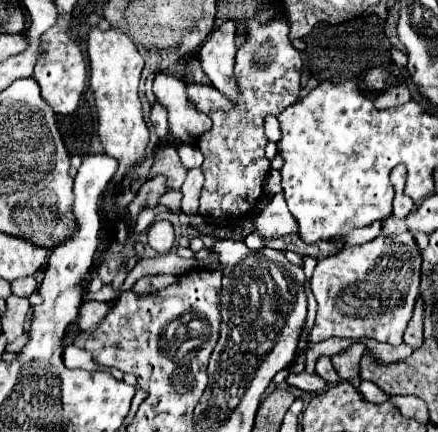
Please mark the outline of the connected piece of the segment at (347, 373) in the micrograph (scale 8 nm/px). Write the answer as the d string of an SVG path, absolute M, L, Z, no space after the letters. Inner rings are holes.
M361 342L353 344L344 353L337 353L333 357L333 367L339 373L341 379L353 379L359 373L359 362L365 351L365 346Z

